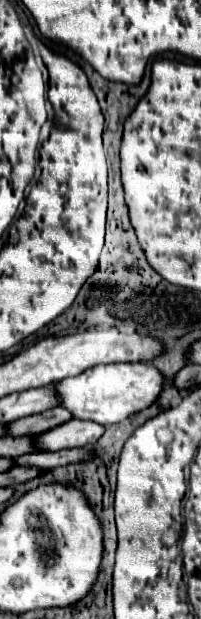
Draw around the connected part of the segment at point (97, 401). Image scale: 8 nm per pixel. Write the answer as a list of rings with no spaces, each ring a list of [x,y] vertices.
[[[144,362],[94,366],[92,370],[86,370],[76,378],[66,378],[58,382],[62,406],[72,410],[76,418],[92,420],[102,426],[118,424],[128,416],[146,410],[158,400],[158,396],[162,394],[162,388],[164,388],[162,372],[156,366],[144,364]]]

